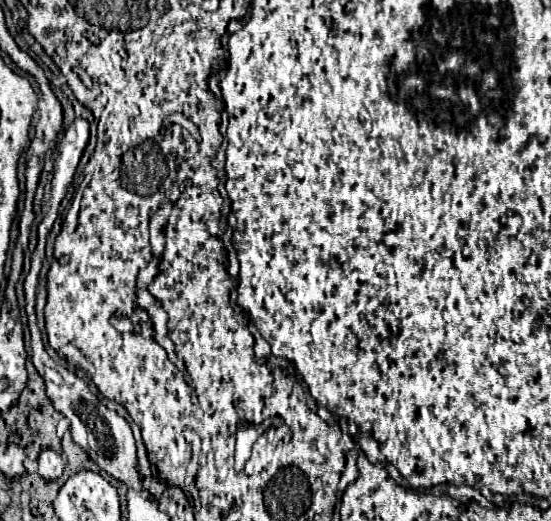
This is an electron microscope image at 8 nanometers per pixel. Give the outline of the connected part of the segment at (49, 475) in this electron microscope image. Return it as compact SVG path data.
M45 448L39 454L39 470L37 472L39 472L39 476L43 480L53 482L53 480L61 478L63 476L63 468L65 468L65 460L63 460L61 454L57 454L57 452L49 450L49 448Z

